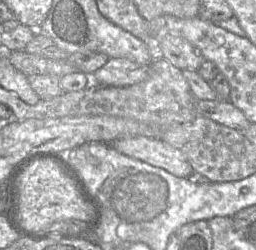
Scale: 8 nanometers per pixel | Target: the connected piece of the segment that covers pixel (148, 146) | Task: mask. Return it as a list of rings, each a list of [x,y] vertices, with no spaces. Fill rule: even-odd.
[[[133,136],[116,139],[109,143],[118,152],[162,168],[182,178],[190,177],[194,170],[177,148],[157,138]]]

